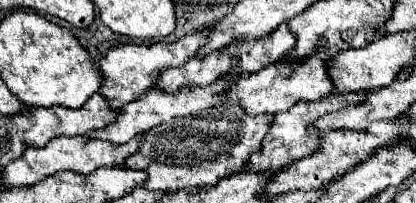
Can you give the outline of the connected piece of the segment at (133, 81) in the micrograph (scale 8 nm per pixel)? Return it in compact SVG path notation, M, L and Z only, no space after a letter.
M207 27L203 31L195 31L187 37L183 37L177 43L155 43L151 47L145 45L119 45L113 47L101 61L97 61L97 69L101 73L101 87L99 87L99 95L103 93L103 99L107 99L111 111L121 109L123 105L139 99L147 89L151 89L151 85L157 81L157 77L161 75L161 71L169 69L169 67L181 67L187 59L191 59L191 55L195 55L195 51L207 41Z

